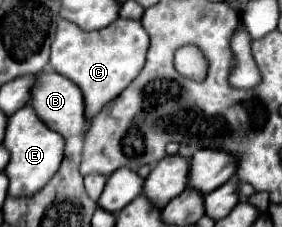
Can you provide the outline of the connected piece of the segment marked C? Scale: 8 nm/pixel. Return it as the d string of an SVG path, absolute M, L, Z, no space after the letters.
M118 18L110 26L94 32L78 30L72 22L58 22L52 42L50 66L80 86L86 106L86 122L90 122L110 100L114 100L142 70L148 50L148 34L138 20Z

